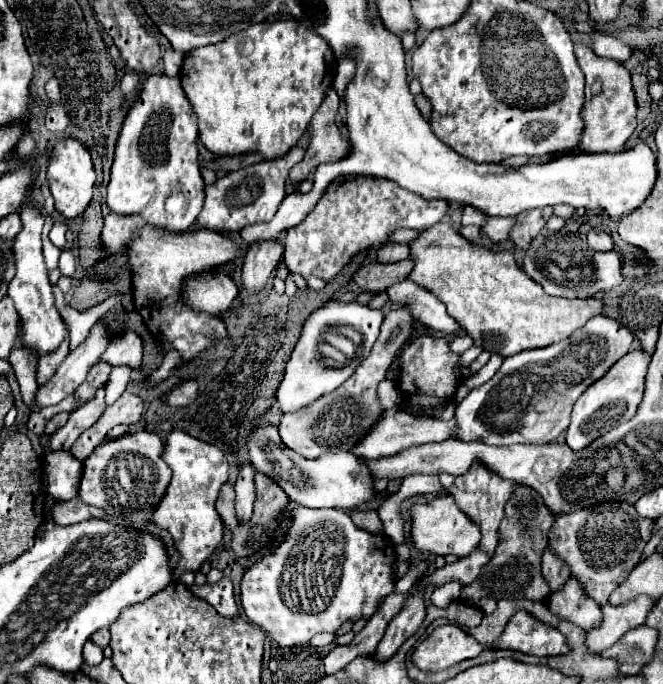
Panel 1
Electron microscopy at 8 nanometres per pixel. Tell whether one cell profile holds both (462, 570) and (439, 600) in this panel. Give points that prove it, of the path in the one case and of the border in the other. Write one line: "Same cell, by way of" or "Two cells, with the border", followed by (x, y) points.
Two cells, with the border (431, 589), (433, 587), (439, 586), (440, 584), (445, 584), (450, 580), (459, 580), (460, 582), (462, 582), (462, 584), (465, 585)

